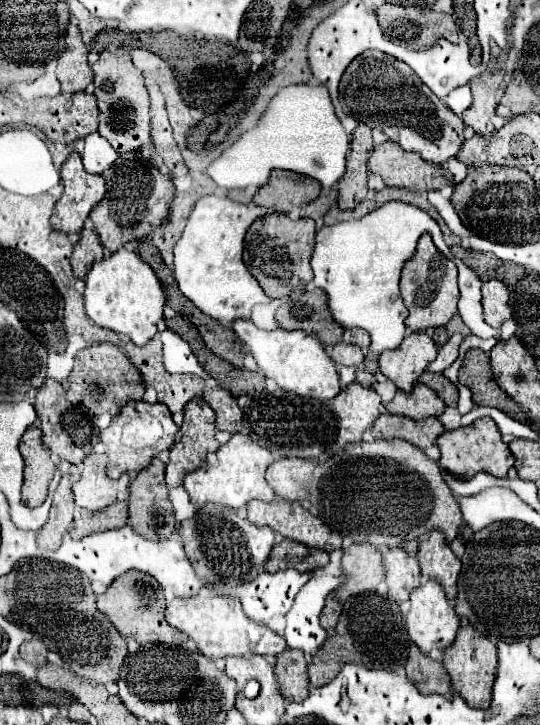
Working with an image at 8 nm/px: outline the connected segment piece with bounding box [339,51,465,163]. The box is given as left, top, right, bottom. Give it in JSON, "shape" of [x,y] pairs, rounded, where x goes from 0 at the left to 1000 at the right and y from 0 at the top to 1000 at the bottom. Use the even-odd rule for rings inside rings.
{"shape":[[[676,70],[665,76],[635,101],[628,139],[639,156],[683,175],[706,178],[750,208],[769,208],[794,225],[824,225],[846,214],[857,197],[857,164],[820,145],[754,87],[717,73]]]}

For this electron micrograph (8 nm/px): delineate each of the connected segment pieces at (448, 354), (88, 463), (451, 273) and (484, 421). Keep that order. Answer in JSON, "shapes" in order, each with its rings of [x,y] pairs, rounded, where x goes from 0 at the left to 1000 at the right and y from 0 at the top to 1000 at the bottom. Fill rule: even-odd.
{"shapes":[[[[850,459],[831,465],[831,470],[820,479],[813,479],[809,495],[802,501],[794,501],[791,509],[794,512],[820,512],[820,509],[828,509],[846,495],[846,481],[850,481],[854,470],[857,470],[857,462],[850,462]]],[[[169,625],[154,636],[150,661],[135,672],[139,697],[161,705],[183,705],[220,688],[220,674],[226,674],[226,691],[237,688],[239,658],[224,655],[220,661],[202,661],[194,655],[198,628]]],[[[798,324],[776,327],[769,352],[754,357],[754,363],[746,366],[739,396],[750,423],[757,426],[757,437],[750,440],[750,448],[761,457],[787,457],[794,451],[824,448],[846,432],[846,415],[850,415],[846,368],[839,360],[831,360],[820,349],[809,346],[809,341],[798,332]]],[[[891,575],[869,589],[850,589],[843,594],[824,594],[813,600],[809,614],[817,619],[813,644],[820,650],[843,652],[846,658],[872,658],[883,650],[906,650],[917,658],[935,658],[939,650],[950,644],[954,630],[946,628],[943,617],[928,608],[928,597],[909,575]]]]}

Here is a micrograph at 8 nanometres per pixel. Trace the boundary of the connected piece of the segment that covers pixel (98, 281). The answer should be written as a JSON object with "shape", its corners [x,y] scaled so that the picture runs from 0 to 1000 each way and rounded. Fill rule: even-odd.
{"shape":[[[224,341],[209,352],[180,360],[161,377],[157,390],[157,429],[176,448],[231,462],[254,476],[272,473],[291,459],[291,448],[302,440],[306,404],[287,374],[250,346]]]}

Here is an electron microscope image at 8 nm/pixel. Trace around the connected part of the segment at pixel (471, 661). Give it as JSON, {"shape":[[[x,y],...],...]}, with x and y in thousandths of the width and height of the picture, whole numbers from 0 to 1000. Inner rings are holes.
{"shape":[[[854,862],[843,887],[820,898],[820,917],[835,934],[843,956],[850,956],[872,975],[906,975],[920,920],[920,892],[898,876],[887,876],[887,870],[880,870],[872,862]]]}

